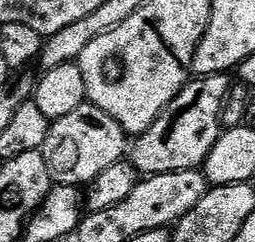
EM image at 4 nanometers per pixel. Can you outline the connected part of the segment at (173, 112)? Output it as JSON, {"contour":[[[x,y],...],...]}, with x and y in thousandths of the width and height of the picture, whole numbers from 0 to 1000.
{"contour":[[[898,306],[749,322],[729,364],[596,500],[565,554],[518,591],[518,669],[545,727],[639,723],[678,707],[769,707],[804,678],[831,599],[871,554],[871,438],[910,355]]]}

